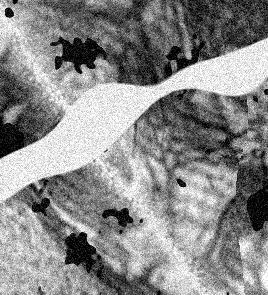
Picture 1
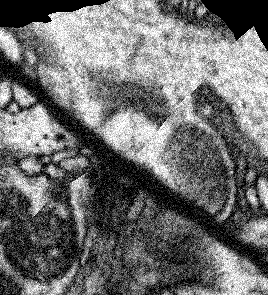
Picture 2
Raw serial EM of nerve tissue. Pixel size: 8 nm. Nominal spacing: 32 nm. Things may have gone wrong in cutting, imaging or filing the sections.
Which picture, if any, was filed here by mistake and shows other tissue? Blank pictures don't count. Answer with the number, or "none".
none

